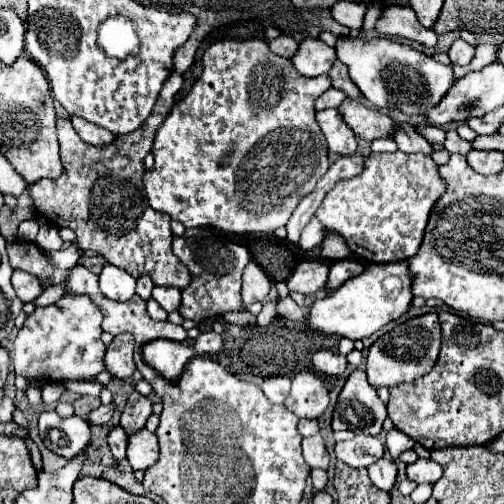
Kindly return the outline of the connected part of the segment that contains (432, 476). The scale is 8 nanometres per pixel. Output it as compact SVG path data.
M417 460L407 466L407 478L417 484L435 484L443 474L443 468L433 460Z

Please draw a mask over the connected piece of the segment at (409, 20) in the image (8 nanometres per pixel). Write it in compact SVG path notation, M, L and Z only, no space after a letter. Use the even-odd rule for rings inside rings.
M387 6L381 12L375 30L383 36L409 38L409 40L425 44L429 48L437 44L437 34L433 30L423 28L419 24L415 12L409 6Z

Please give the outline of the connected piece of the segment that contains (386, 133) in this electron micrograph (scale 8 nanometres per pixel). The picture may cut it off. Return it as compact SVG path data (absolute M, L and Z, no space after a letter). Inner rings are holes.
M345 100L339 106L339 112L343 120L349 124L349 128L355 132L355 136L365 138L369 142L381 140L381 138L393 138L395 134L397 126L387 114L365 108L355 100Z

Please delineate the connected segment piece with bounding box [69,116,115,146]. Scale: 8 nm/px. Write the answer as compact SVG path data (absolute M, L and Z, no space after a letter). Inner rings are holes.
M71 116L69 120L71 120L75 132L77 132L87 144L93 144L93 146L105 146L105 144L109 144L109 142L115 138L109 130L99 128L99 126L95 126L95 124L91 124L91 122L85 122L85 118Z

